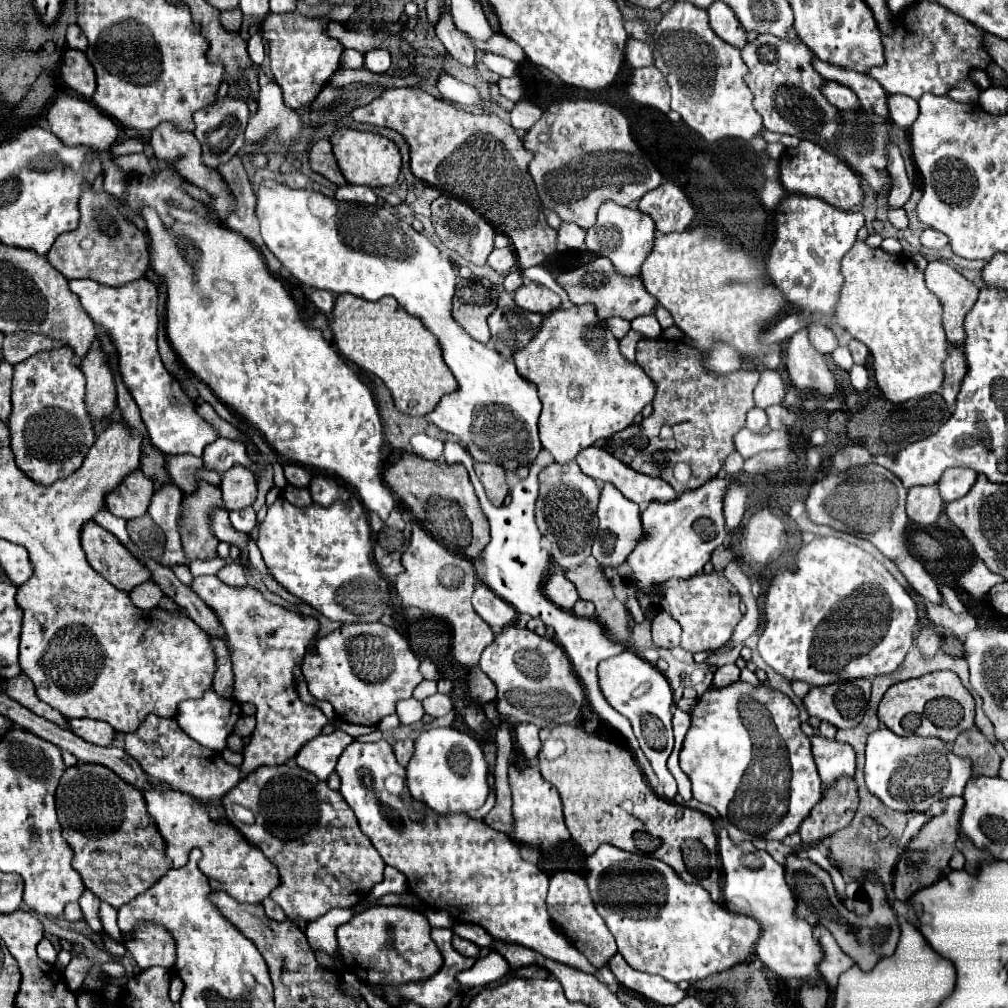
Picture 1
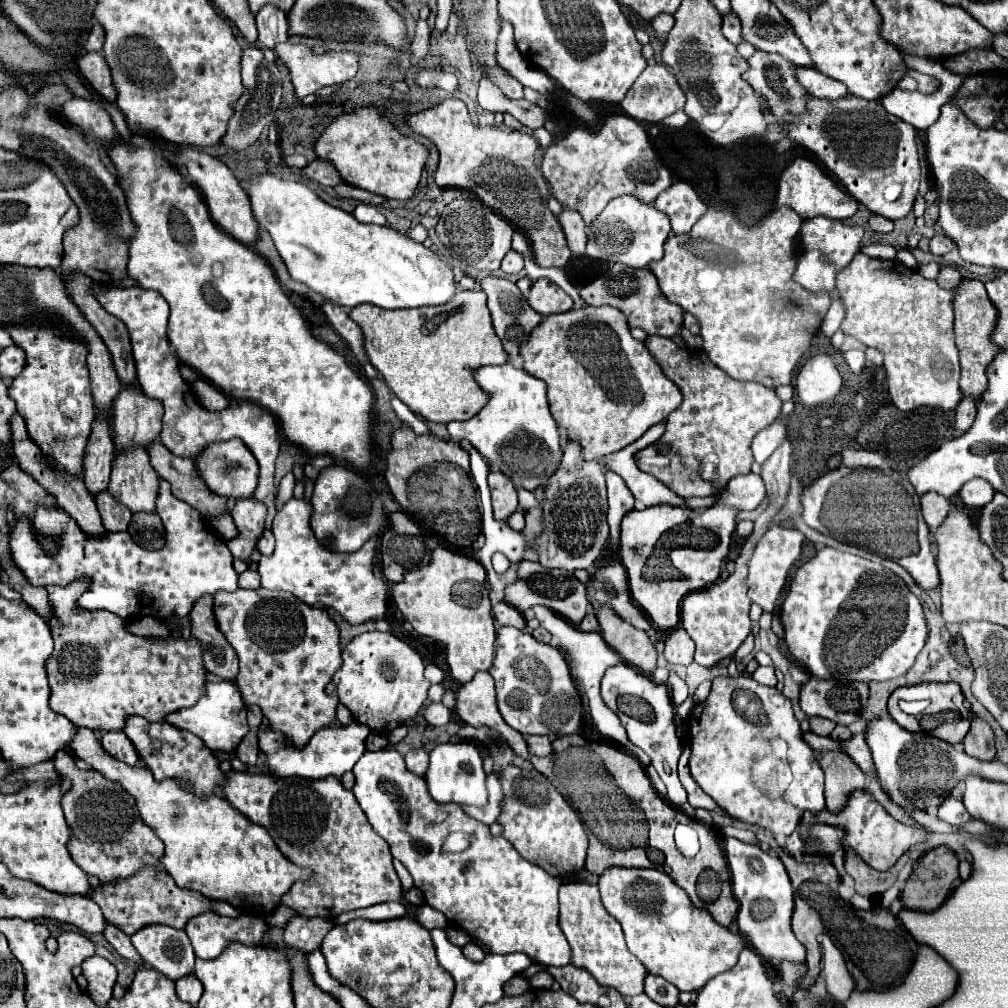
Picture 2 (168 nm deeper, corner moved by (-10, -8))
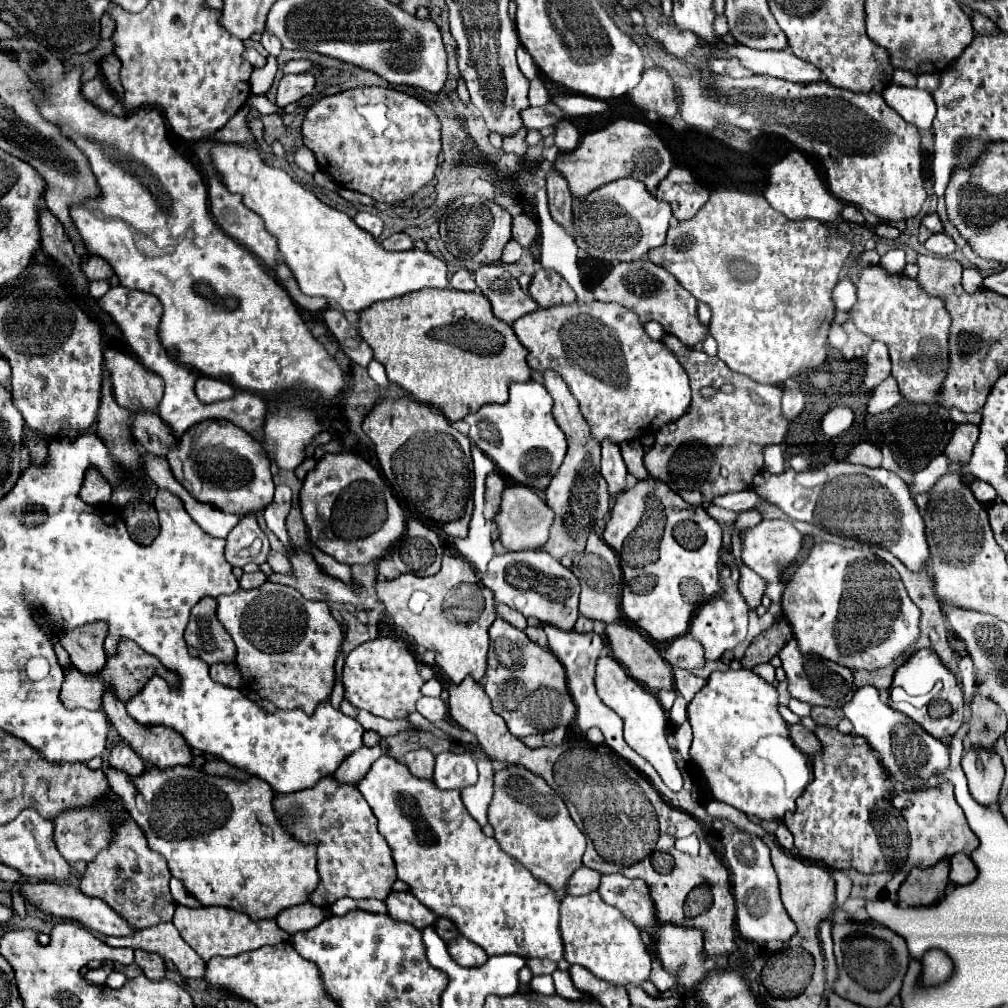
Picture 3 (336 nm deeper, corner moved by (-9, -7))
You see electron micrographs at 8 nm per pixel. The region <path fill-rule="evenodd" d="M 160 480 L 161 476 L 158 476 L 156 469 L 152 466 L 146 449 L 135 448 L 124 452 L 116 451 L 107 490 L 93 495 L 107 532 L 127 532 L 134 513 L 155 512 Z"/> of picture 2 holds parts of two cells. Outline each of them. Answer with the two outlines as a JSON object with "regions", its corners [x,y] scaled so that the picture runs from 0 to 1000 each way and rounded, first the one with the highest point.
{"regions":[[[[145,445],[115,447],[106,486],[130,509],[152,509],[159,476]]],[[[107,486],[94,489],[92,493],[106,528],[126,528],[130,513],[132,513],[129,505],[113,495]]]]}

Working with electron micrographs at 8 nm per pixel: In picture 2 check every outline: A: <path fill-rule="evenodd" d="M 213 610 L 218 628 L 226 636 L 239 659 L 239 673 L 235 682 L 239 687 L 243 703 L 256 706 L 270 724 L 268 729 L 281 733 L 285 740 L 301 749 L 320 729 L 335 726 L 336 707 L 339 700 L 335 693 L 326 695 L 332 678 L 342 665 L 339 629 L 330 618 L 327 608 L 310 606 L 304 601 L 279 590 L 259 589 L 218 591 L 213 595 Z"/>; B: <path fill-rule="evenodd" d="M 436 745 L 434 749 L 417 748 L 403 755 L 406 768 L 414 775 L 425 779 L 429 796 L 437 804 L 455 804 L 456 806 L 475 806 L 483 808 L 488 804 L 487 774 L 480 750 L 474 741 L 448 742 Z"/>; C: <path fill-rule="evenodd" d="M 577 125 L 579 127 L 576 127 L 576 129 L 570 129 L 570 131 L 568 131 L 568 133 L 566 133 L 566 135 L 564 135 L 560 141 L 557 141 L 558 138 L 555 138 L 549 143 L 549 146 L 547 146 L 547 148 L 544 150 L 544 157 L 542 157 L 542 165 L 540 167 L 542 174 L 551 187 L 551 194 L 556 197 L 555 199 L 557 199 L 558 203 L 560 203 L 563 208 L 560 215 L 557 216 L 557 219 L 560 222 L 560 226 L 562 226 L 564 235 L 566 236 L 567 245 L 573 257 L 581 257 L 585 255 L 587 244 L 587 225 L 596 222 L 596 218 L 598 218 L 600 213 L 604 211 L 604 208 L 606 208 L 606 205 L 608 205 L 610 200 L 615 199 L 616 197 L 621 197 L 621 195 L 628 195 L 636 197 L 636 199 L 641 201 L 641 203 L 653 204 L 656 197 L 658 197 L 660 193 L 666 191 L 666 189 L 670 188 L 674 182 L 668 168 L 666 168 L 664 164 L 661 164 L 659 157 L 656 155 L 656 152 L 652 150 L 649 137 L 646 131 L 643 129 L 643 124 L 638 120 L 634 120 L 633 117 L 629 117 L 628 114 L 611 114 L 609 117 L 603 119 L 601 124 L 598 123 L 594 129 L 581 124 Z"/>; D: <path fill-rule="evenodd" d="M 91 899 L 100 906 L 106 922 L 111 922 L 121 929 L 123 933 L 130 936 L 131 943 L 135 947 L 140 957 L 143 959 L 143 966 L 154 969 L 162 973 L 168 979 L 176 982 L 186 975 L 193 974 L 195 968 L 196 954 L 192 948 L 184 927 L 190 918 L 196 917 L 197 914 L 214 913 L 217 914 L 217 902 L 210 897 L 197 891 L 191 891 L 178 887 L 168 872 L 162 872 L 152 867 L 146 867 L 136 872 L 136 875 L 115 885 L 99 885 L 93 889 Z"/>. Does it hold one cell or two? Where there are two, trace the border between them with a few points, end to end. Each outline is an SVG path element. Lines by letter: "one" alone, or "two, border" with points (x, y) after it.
A: one
B: two, border (428, 749), (428, 763), (423, 776)
C: two, border (563, 209), (570, 208), (575, 210), (586, 226)
D: two, border (182, 930), (167, 924), (152, 923), (145, 924), (131, 936)

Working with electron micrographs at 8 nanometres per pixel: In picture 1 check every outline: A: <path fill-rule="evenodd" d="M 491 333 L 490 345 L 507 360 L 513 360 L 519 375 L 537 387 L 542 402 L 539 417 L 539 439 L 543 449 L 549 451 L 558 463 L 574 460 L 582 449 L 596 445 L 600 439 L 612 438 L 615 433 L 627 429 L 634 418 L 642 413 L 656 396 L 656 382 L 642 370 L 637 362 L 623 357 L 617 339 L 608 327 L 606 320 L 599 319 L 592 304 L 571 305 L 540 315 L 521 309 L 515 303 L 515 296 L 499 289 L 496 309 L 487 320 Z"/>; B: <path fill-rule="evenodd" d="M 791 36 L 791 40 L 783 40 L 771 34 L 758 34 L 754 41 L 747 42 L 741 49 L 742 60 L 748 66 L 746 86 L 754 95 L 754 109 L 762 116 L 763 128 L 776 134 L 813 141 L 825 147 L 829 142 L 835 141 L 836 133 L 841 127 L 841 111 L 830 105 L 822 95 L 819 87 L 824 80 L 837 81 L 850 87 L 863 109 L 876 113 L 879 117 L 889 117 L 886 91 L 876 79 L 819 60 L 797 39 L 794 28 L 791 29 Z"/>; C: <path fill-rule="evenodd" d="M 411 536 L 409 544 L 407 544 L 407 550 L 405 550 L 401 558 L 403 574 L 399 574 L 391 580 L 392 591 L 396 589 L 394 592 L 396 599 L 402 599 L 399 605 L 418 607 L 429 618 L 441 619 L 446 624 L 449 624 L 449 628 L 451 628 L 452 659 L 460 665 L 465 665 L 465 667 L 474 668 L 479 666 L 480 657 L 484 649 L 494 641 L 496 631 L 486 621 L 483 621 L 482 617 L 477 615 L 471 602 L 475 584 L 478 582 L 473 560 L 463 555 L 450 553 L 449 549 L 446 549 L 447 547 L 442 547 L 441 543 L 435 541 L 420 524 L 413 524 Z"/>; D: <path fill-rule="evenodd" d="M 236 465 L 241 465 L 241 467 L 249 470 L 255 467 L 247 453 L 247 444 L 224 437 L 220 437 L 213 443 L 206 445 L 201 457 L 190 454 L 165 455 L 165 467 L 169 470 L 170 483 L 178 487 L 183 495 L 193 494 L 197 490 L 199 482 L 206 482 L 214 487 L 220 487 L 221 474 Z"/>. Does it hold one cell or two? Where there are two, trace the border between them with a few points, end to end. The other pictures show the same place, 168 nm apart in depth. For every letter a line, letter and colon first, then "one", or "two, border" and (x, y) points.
A: two, border (544, 316), (530, 340), (518, 348), (512, 354), (512, 358)
B: two, border (813, 54), (811, 56), (811, 64), (825, 79)
C: one
D: two, border (201, 457), (202, 463), (207, 469), (215, 470), (220, 474)

